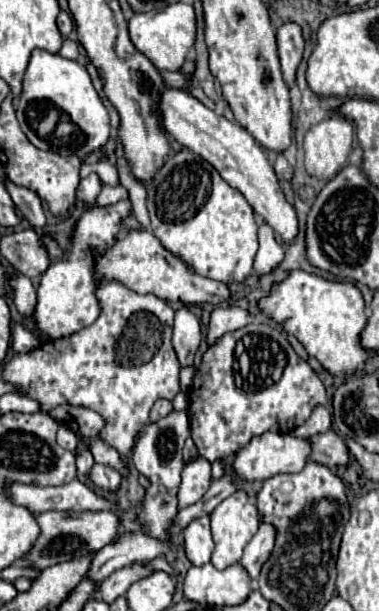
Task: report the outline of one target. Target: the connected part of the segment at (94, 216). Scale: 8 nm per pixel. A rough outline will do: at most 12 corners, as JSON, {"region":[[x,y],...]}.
{"region":[[130,201],[94,207],[72,253],[42,275],[36,323],[60,339],[100,315],[96,259],[114,247]]}

